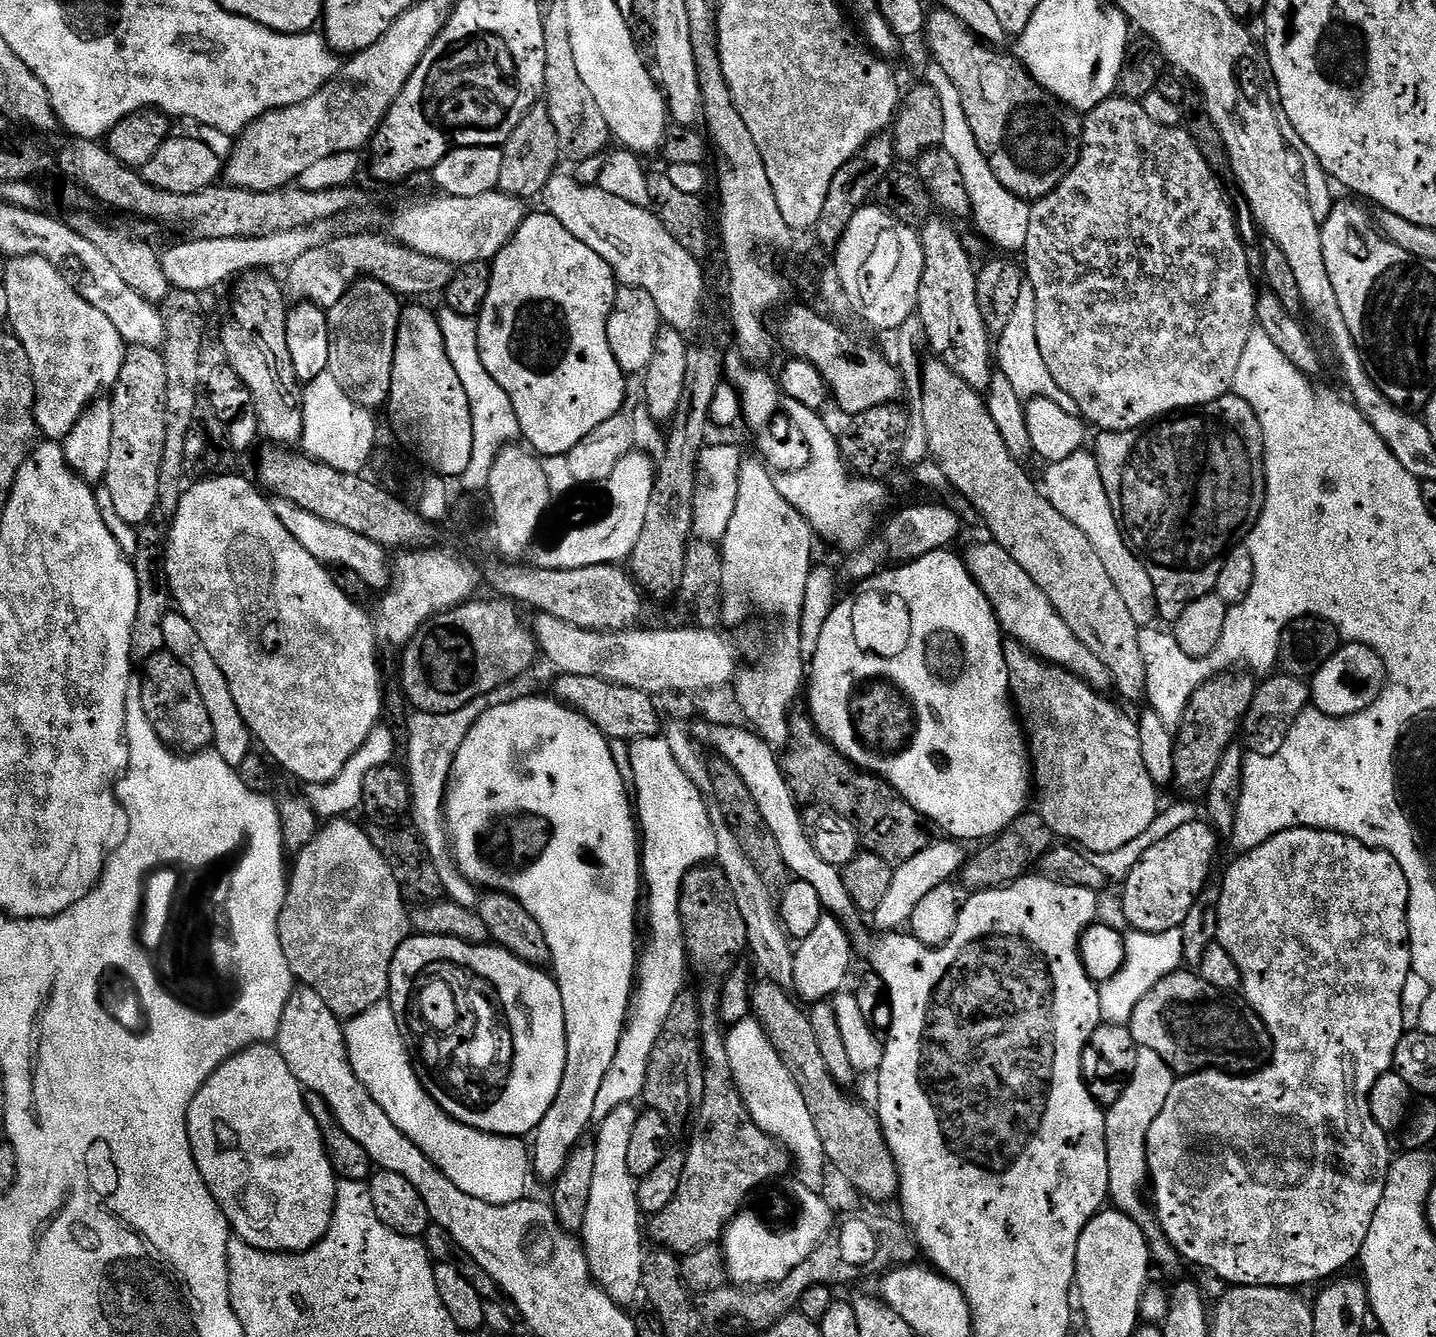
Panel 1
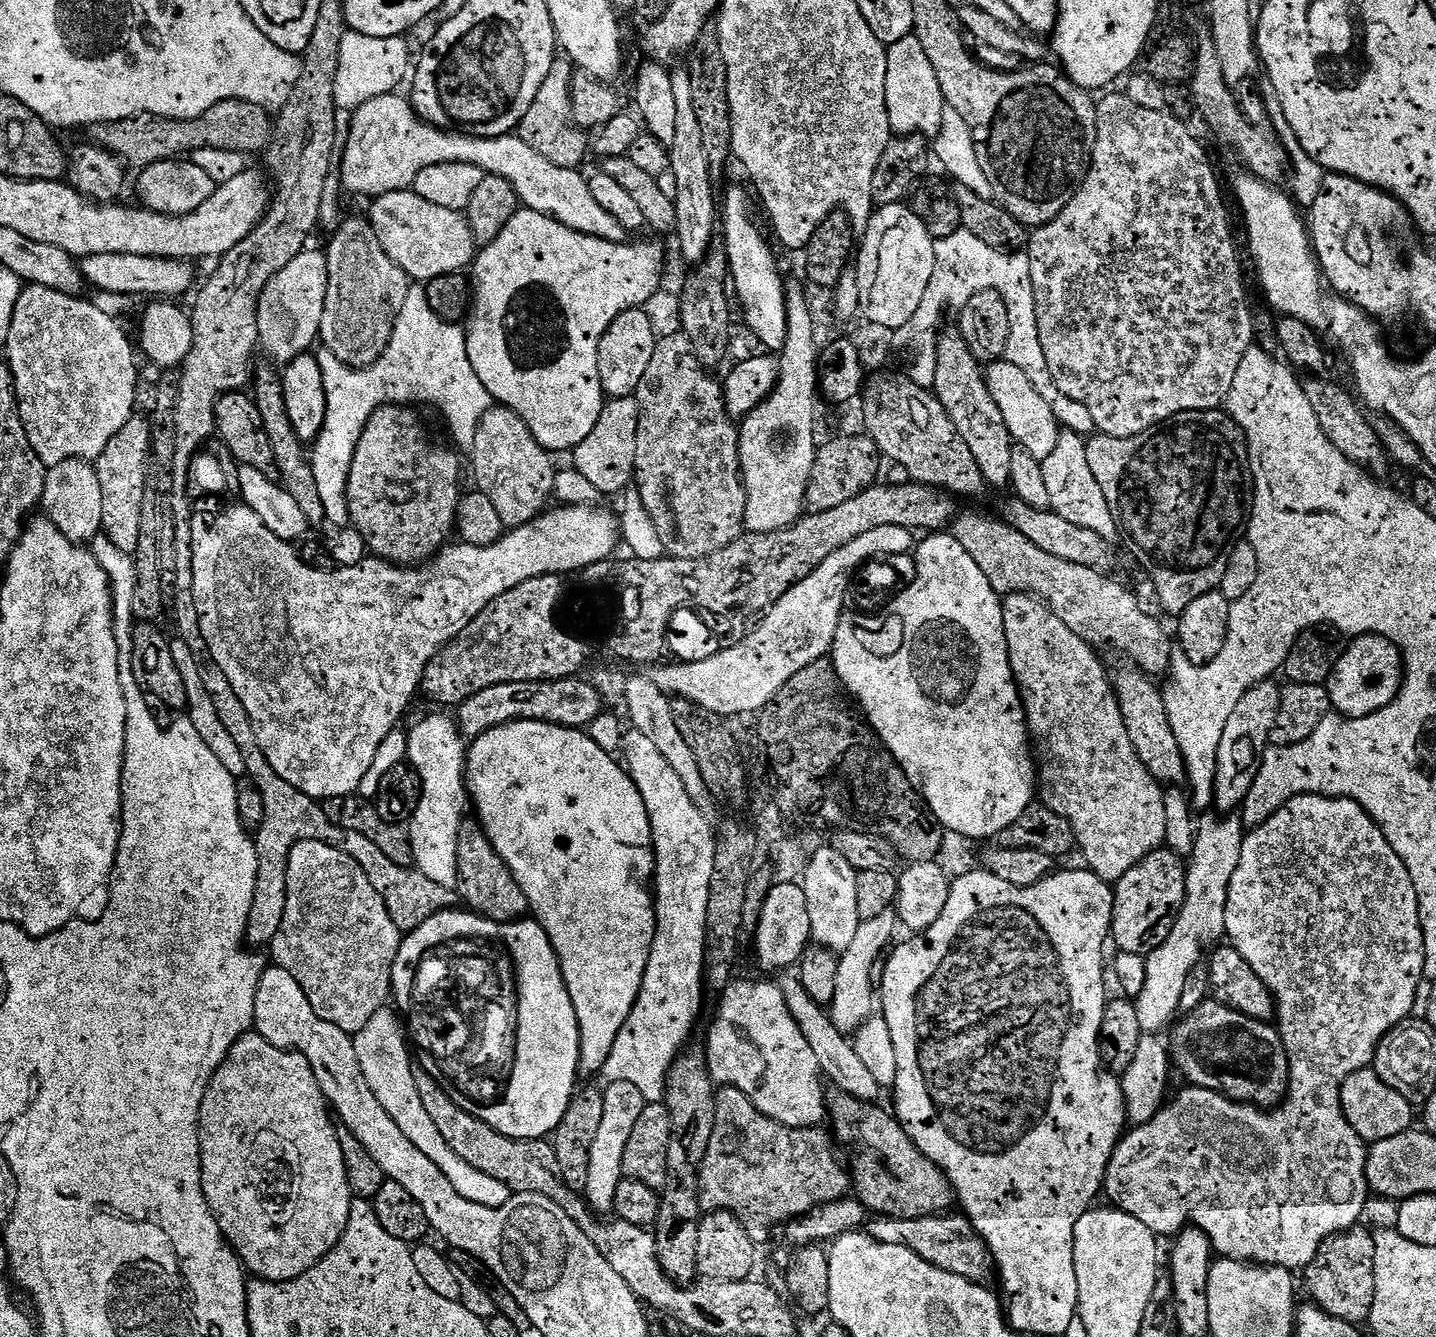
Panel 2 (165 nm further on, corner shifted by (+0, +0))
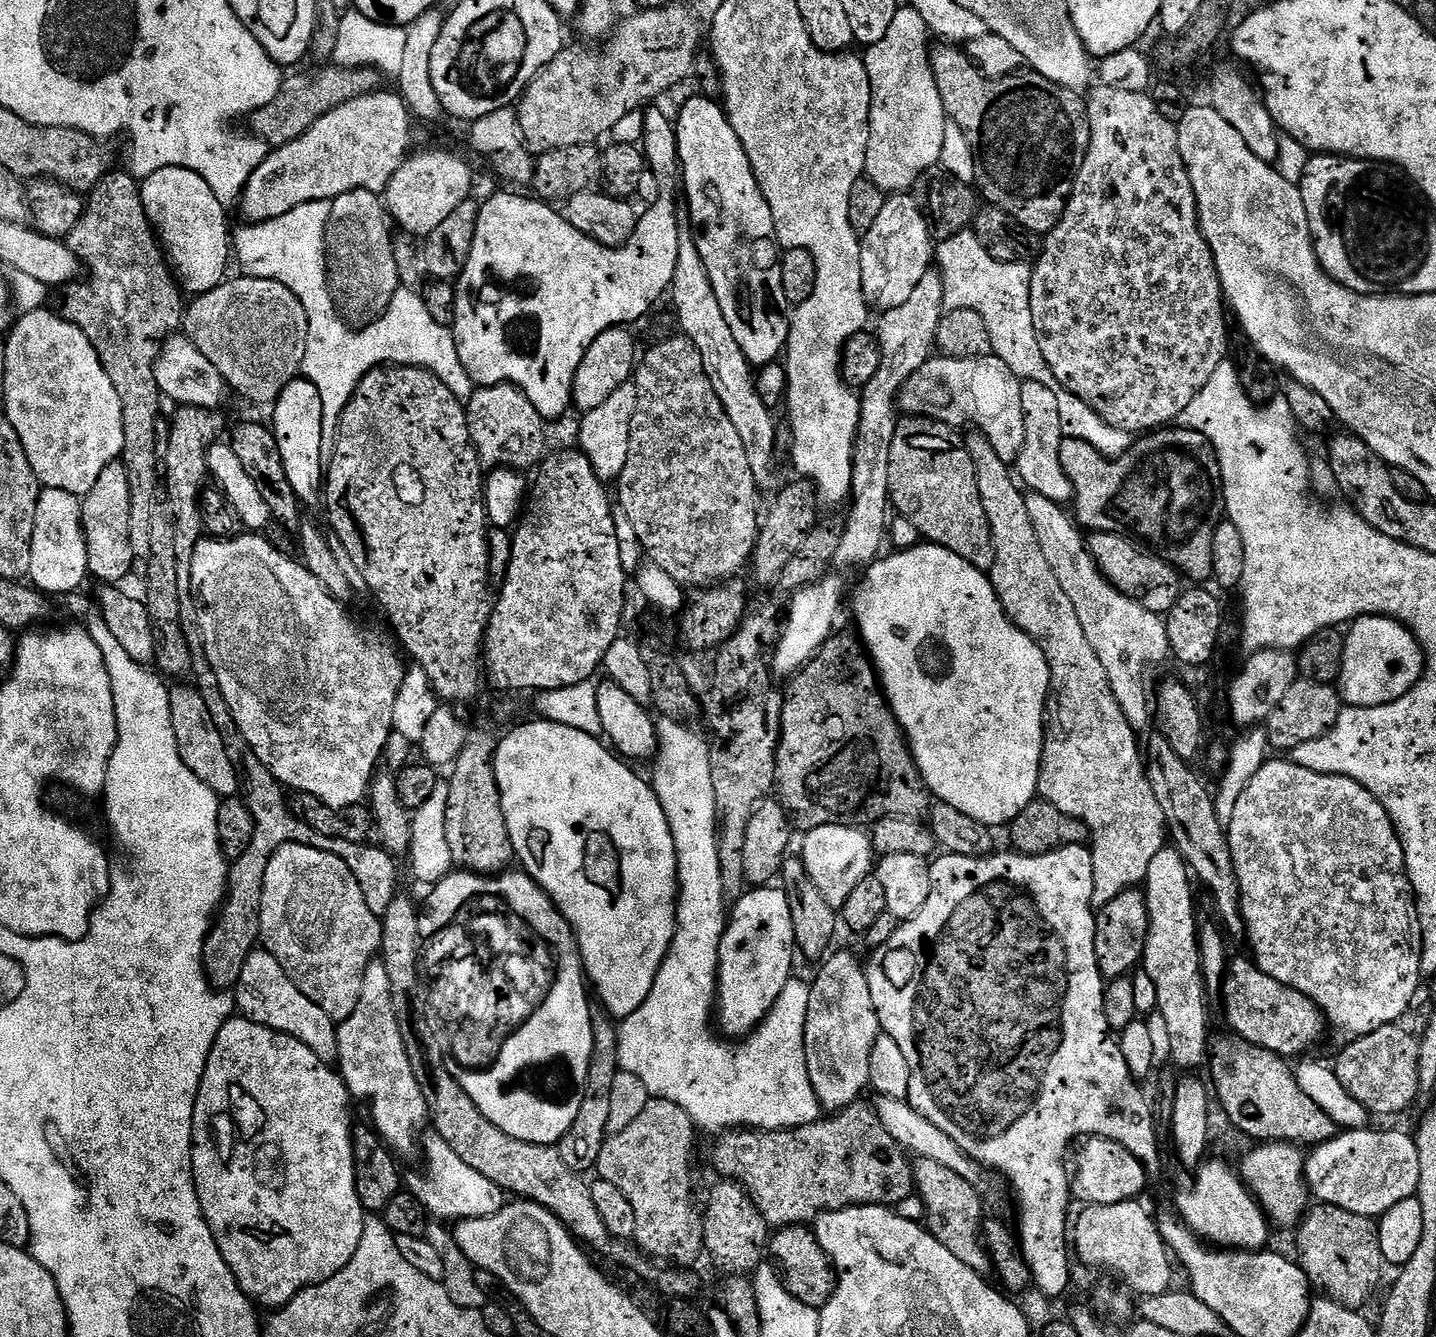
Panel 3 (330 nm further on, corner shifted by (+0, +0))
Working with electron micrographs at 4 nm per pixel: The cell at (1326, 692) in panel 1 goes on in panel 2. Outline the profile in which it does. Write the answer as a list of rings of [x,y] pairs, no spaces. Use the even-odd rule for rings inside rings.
[[[1357,635],[1352,645],[1345,647],[1340,653],[1338,662],[1327,682],[1328,697],[1333,709],[1349,720],[1362,718],[1390,706],[1404,685],[1404,659],[1384,636]]]

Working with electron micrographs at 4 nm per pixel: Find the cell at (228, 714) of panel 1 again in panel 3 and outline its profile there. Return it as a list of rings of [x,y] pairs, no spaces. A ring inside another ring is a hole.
[[[196,686],[193,688],[173,687],[171,694],[174,732],[184,761],[207,784],[211,784],[218,796],[227,798],[237,795],[242,788],[242,776],[238,771],[237,761],[235,764],[231,754],[228,753],[229,741],[208,708],[207,695]]]

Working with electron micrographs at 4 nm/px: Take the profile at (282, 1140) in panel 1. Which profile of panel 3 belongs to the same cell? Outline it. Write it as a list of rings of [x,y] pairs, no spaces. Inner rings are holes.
[[[233,1018],[224,1023],[208,1059],[208,1070],[200,1088],[196,1138],[192,1149],[192,1160],[196,1163],[196,1182],[200,1189],[200,1200],[205,1213],[217,1235],[222,1238],[222,1247],[228,1257],[228,1265],[236,1273],[240,1287],[257,1305],[265,1304],[268,1310],[285,1308],[300,1292],[334,1278],[354,1258],[364,1241],[366,1209],[360,1199],[358,1167],[354,1147],[354,1119],[352,1120],[353,1097],[348,1091],[344,1077],[331,1068],[329,1061],[319,1056],[309,1044],[298,1038],[276,1032],[247,1018]]]

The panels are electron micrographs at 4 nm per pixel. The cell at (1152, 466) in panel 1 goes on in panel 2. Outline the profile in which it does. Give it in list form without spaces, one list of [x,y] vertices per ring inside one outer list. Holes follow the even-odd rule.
[[[1213,410],[1183,412],[1130,438],[1103,434],[1093,437],[1086,443],[1086,462],[1090,462],[1090,470],[1102,486],[1102,494],[1106,494],[1117,533],[1122,540],[1124,536],[1133,558],[1152,579],[1161,606],[1172,618],[1178,618],[1190,602],[1219,589],[1226,562],[1230,562],[1234,546],[1241,544],[1248,531],[1256,489],[1244,431],[1227,411]]]

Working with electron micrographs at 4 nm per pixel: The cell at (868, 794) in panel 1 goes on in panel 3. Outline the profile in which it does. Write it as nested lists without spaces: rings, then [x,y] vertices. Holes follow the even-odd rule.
[[[829,642],[817,652],[816,657],[795,673],[792,689],[787,689],[783,722],[780,728],[780,749],[776,752],[776,783],[778,794],[780,792],[784,806],[791,815],[791,819],[797,825],[801,824],[804,830],[817,828],[818,826],[830,826],[831,824],[851,824],[853,826],[875,826],[882,818],[891,816],[915,816],[923,817],[933,807],[934,797],[931,788],[924,780],[920,767],[916,765],[916,758],[900,721],[893,712],[888,697],[885,696],[880,677],[876,671],[876,665],[872,663],[869,653],[859,643],[852,644],[849,648],[835,648],[835,643]]]

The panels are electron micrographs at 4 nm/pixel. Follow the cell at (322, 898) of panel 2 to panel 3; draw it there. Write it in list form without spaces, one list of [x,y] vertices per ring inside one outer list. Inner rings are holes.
[[[283,844],[279,850],[268,860],[268,866],[264,871],[264,890],[260,894],[260,933],[262,944],[267,951],[273,952],[278,958],[278,962],[288,971],[292,981],[298,985],[314,1003],[322,1006],[326,1014],[330,1014],[333,1020],[343,1022],[354,1014],[354,1010],[360,1005],[363,996],[364,979],[366,970],[377,959],[384,943],[384,926],[377,909],[368,904],[368,899],[358,878],[350,870],[350,866],[344,861],[344,857],[336,856],[333,852],[324,852],[321,848],[311,848],[308,844]]]

